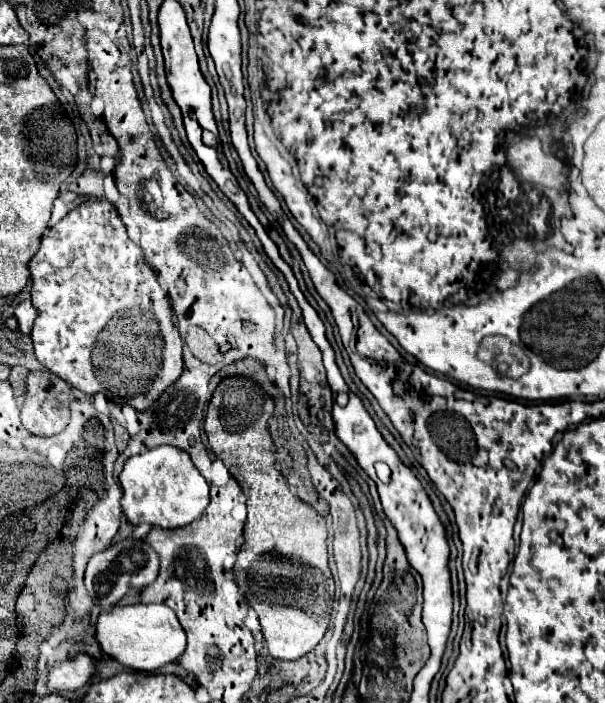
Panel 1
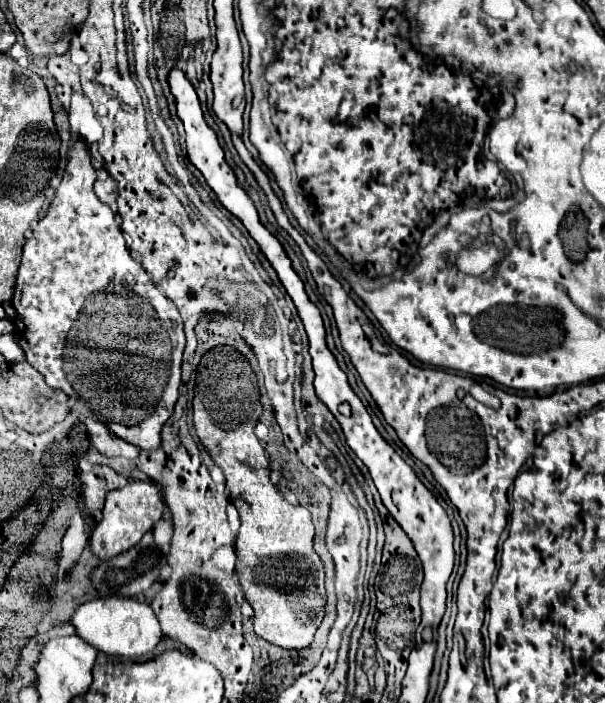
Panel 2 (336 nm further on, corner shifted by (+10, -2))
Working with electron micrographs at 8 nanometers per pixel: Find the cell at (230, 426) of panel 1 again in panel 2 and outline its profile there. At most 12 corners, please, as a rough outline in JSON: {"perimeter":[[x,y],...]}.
{"perimeter":[[196,372],[194,428],[240,512],[254,632],[302,650],[324,618],[310,512],[270,480],[256,374]]}

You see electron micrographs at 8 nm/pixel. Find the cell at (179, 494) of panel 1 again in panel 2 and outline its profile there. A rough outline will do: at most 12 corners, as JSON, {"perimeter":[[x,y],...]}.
{"perimeter":[[158,482],[108,492],[92,552],[108,560],[162,518]]}

